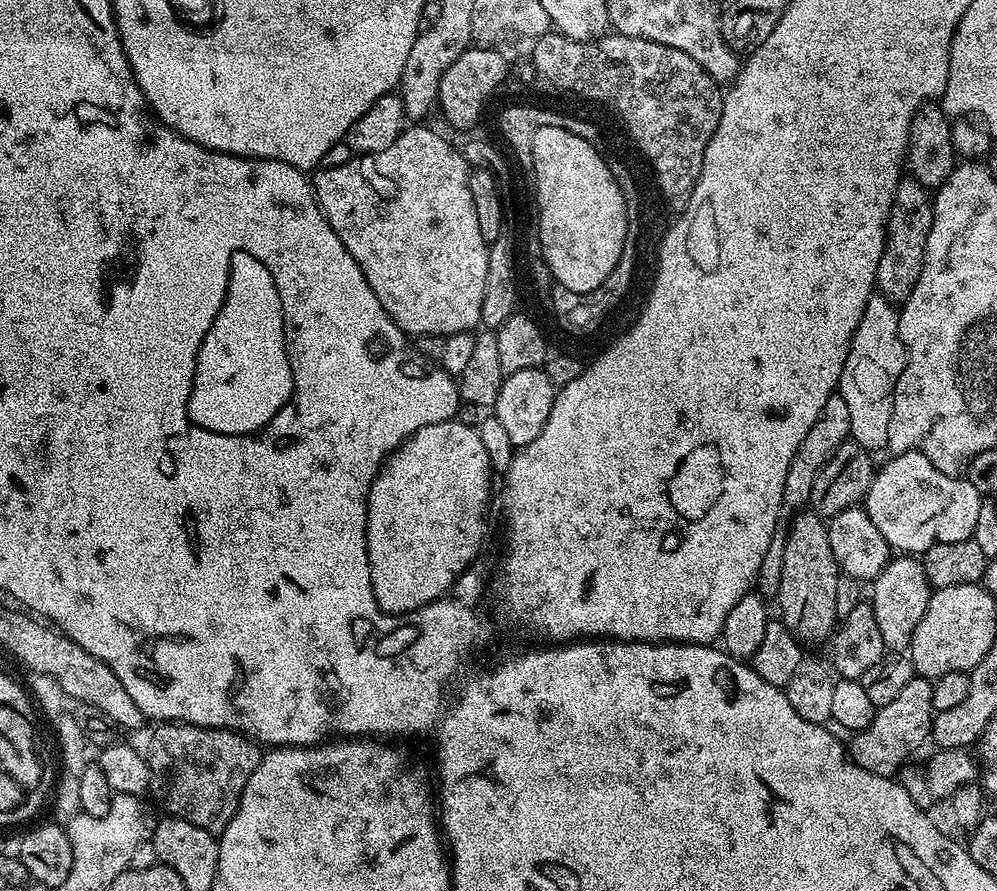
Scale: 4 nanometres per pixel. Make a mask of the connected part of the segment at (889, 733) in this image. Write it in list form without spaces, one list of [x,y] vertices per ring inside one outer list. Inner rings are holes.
[[[913,675],[912,680],[902,689],[902,694],[898,694],[898,698],[894,698],[894,702],[890,702],[890,706],[882,706],[876,709],[876,717],[874,722],[870,722],[870,726],[866,730],[855,733],[850,743],[850,755],[852,761],[858,766],[862,766],[862,770],[866,770],[870,774],[878,774],[879,776],[895,777],[905,764],[909,763],[911,752],[916,752],[923,746],[932,734],[932,680]]]

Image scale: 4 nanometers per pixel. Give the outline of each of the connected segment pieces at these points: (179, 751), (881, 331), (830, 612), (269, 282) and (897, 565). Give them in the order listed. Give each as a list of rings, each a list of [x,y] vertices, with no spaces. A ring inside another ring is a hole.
[[[160,722],[153,728],[156,729],[148,740],[146,759],[152,775],[150,792],[151,795],[156,795],[155,803],[160,808],[164,807],[163,811],[167,815],[194,822],[194,826],[202,826],[202,830],[213,834],[223,832],[238,810],[242,790],[250,774],[254,774],[254,770],[260,765],[261,745],[249,740],[243,732],[232,732],[228,728],[203,728],[179,722]]]
[[[873,294],[866,302],[866,310],[862,310],[862,318],[858,322],[858,330],[854,330],[854,338],[850,342],[850,354],[846,358],[846,366],[842,370],[842,378],[838,395],[846,398],[846,406],[850,409],[850,430],[848,435],[857,444],[876,454],[878,450],[887,449],[890,438],[890,414],[894,410],[894,386],[902,374],[908,361],[908,351],[904,349],[902,338],[898,334],[897,305],[891,304],[885,296]]]
[[[811,510],[795,513],[792,525],[786,528],[786,550],[782,558],[780,579],[779,619],[802,644],[827,641],[838,623],[834,597],[838,594],[838,578],[842,575],[834,550],[830,550],[830,538],[825,517]]]
[[[232,248],[232,252],[228,252],[228,272],[224,272],[224,285],[228,288],[226,296],[220,296],[220,305],[224,309],[231,310],[240,300],[240,308],[244,311],[244,316],[228,316],[222,314],[220,316],[212,316],[212,324],[208,324],[208,328],[204,328],[205,336],[200,336],[202,341],[196,344],[196,352],[202,357],[198,364],[198,382],[192,385],[192,396],[184,396],[184,420],[188,420],[188,428],[196,428],[196,432],[208,432],[208,436],[224,436],[224,440],[256,440],[256,436],[264,436],[264,432],[268,432],[268,428],[272,428],[272,424],[276,424],[276,416],[280,416],[280,412],[288,412],[288,404],[292,404],[292,400],[296,400],[296,368],[292,368],[292,344],[288,344],[288,300],[284,300],[284,292],[280,292],[280,276],[276,276],[276,272],[272,272],[272,268],[268,268],[268,264],[264,264],[264,260],[260,260],[260,256],[256,256],[256,252],[248,252],[248,248]],[[256,324],[256,336],[244,336],[243,328],[252,328]]]
[[[900,554],[889,559],[888,565],[871,581],[872,597],[870,603],[874,618],[878,621],[878,631],[888,652],[907,653],[912,646],[912,635],[926,614],[926,606],[933,594],[933,587],[926,578],[923,563],[915,555]]]

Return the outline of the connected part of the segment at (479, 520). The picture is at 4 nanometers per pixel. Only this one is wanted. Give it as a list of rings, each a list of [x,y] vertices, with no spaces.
[[[454,418],[424,426],[388,457],[371,484],[367,500],[371,588],[382,611],[404,615],[436,601],[473,565],[486,536],[492,475],[494,469],[479,431]]]

